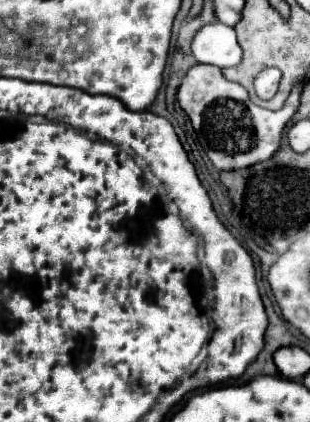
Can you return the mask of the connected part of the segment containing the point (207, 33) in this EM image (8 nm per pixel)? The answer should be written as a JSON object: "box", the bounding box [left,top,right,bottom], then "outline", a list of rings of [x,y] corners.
{"box":[192,22,242,68],"outline":[[[222,22],[206,24],[196,32],[192,38],[192,54],[198,62],[218,68],[230,68],[242,60],[242,48],[238,46],[234,28]]]}

